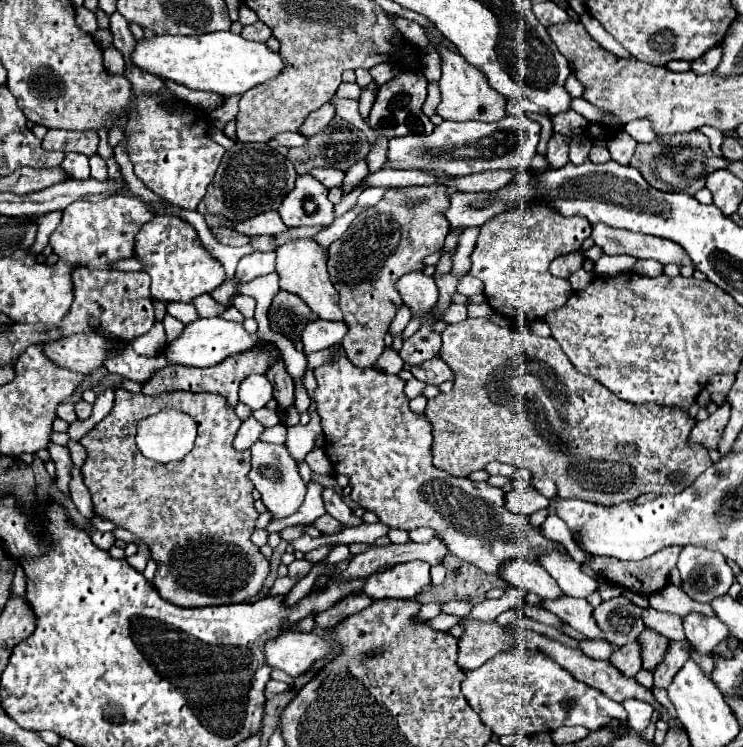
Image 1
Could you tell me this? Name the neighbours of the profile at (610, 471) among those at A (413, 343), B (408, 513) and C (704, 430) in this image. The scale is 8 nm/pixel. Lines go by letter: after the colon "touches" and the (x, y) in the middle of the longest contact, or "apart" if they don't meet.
A: touches (441, 345)
B: touches (431, 452)
C: touches (695, 442)

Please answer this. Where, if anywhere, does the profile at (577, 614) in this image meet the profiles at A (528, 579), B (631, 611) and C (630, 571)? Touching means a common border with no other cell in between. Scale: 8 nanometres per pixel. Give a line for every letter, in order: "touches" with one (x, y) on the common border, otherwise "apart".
A: touches (552, 599)
B: touches (598, 625)
C: apart

